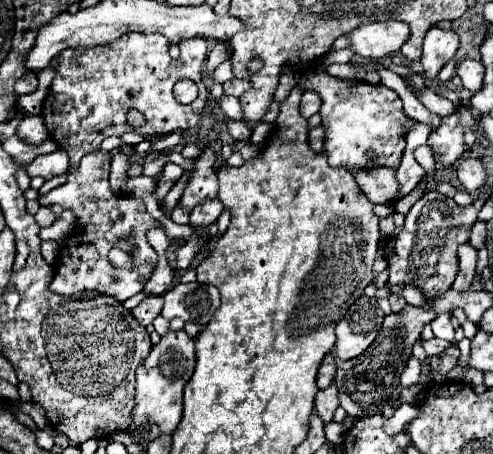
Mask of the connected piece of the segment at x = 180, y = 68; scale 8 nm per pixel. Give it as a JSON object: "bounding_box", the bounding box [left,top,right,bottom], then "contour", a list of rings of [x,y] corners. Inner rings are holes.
{"bounding_box":[41,33,207,169],"contour":[[[125,33],[125,37],[105,45],[65,49],[53,59],[57,75],[49,87],[41,117],[49,137],[69,153],[69,169],[77,169],[81,157],[95,151],[103,139],[133,131],[125,121],[125,113],[131,107],[139,109],[147,119],[145,125],[137,129],[141,135],[185,131],[201,121],[203,107],[207,103],[207,87],[201,83],[201,65],[207,59],[207,41],[201,41],[199,37],[193,41],[181,41],[181,55],[177,59],[171,59],[169,47],[171,43],[159,33]],[[179,79],[191,79],[199,87],[199,97],[189,105],[181,105],[173,97],[173,85]]]}

